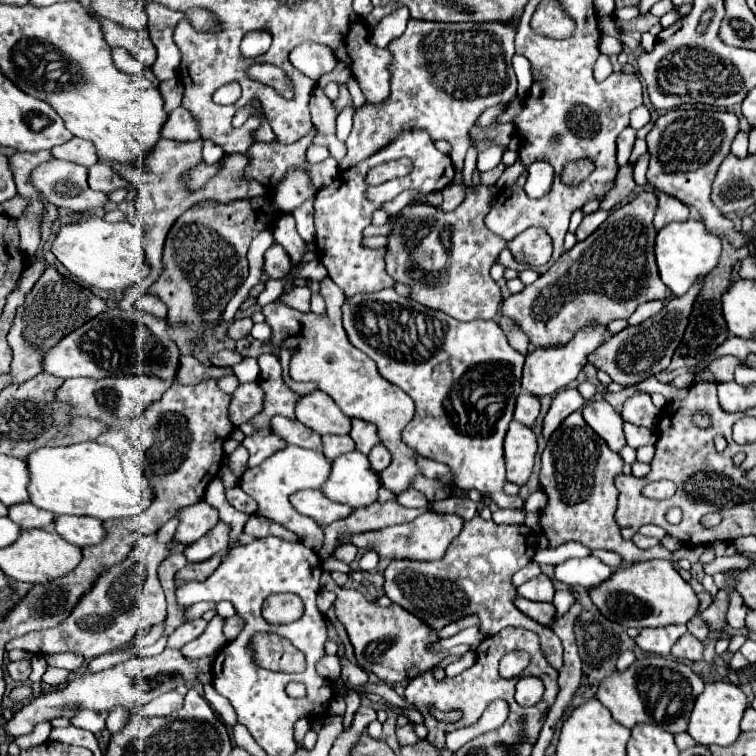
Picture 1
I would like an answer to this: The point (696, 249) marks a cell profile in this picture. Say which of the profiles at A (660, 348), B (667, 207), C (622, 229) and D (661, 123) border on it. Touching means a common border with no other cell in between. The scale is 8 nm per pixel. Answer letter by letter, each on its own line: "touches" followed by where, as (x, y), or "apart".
A: touches (688, 288)
B: touches (673, 221)
C: touches (656, 264)
D: touches (708, 229)

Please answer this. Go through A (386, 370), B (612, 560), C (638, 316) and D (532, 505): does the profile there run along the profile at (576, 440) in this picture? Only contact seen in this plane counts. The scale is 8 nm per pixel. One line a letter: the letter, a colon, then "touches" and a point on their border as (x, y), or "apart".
A: touches (540, 522)
B: touches (610, 551)
C: apart
D: touches (546, 497)

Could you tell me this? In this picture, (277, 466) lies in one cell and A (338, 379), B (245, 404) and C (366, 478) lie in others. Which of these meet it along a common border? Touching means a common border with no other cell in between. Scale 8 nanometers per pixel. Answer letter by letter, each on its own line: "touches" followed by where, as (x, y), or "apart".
A: apart
B: apart
C: touches (328, 474)

